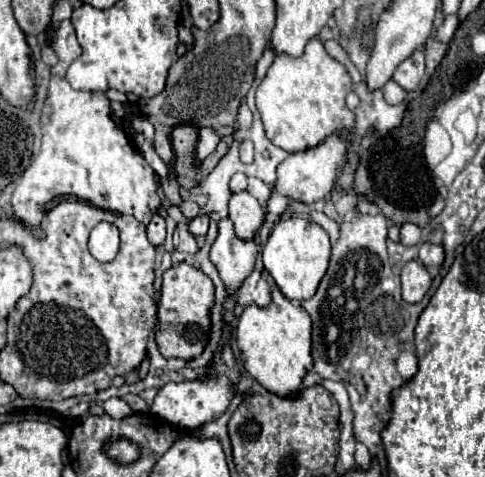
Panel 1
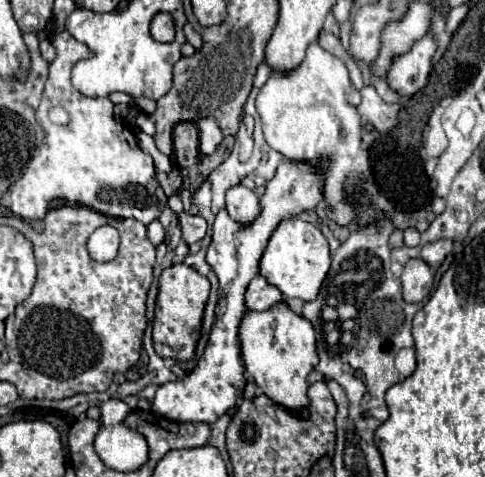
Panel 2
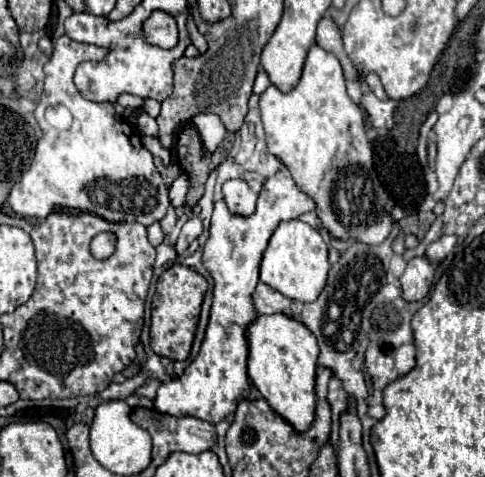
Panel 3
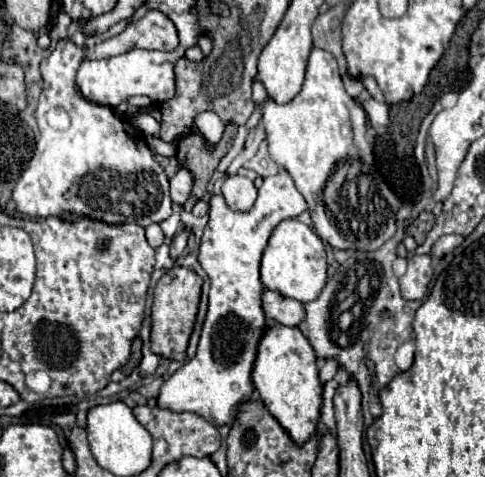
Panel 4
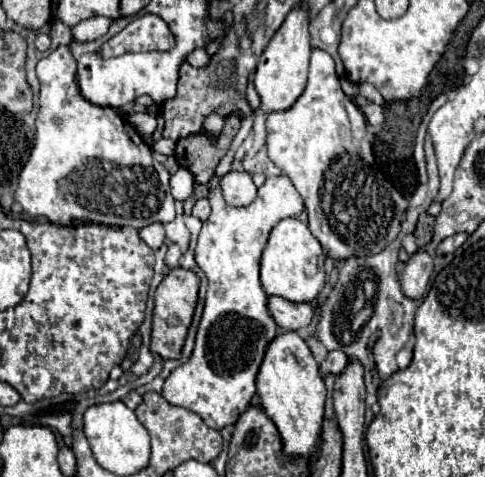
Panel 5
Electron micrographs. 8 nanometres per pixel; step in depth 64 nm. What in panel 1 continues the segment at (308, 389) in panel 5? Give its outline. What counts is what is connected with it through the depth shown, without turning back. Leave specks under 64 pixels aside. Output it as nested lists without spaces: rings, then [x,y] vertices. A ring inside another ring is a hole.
[[[276,286],[272,288],[272,302],[264,308],[252,304],[238,316],[238,348],[244,368],[268,392],[278,396],[294,396],[304,374],[312,368],[312,322],[302,306],[294,306]]]

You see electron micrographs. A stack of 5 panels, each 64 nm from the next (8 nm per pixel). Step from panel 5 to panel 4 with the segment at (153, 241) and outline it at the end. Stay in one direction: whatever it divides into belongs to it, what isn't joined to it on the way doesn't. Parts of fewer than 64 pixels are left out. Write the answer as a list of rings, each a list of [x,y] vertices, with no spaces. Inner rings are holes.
[[[150,224],[150,226],[146,228],[146,238],[148,238],[148,244],[150,244],[152,248],[158,248],[158,246],[164,242],[164,232],[162,232],[160,224]]]

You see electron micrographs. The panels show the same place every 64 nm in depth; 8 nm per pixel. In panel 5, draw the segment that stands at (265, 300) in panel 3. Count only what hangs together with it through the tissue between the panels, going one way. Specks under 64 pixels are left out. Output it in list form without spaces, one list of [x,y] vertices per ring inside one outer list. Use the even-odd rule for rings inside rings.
[[[268,296],[268,312],[282,330],[300,330],[308,326],[314,316],[310,304],[288,302],[280,296]]]

